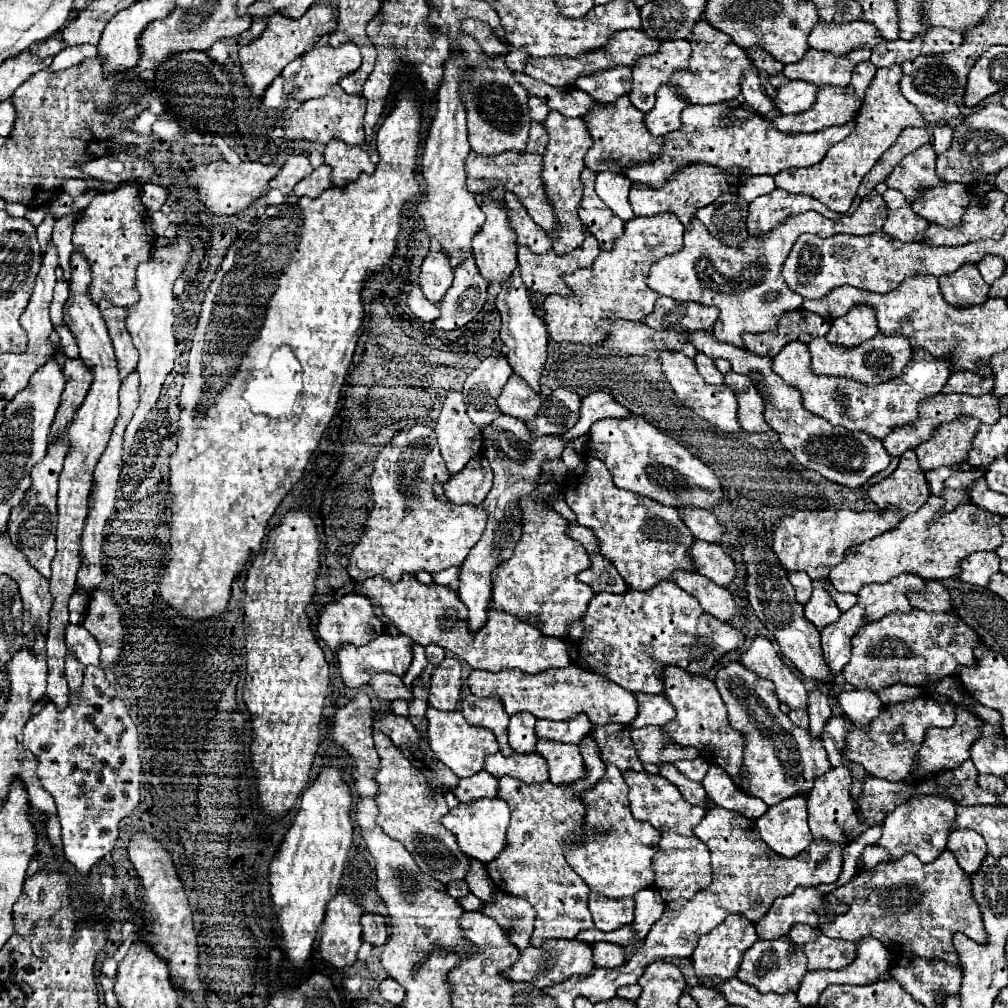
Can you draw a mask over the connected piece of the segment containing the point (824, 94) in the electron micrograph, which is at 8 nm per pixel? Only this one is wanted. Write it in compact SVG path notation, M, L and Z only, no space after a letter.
M862 62L860 66L856 66L856 72L852 72L852 82L848 84L846 92L844 88L836 88L836 86L824 86L820 88L816 106L812 106L812 110L808 112L798 112L798 114L780 114L778 118L772 120L772 124L782 132L782 134L808 134L808 132L818 132L822 128L828 126L840 126L844 122L848 122L852 116L858 114L860 106L862 106L862 94L868 88L870 80L876 74L876 66L872 62Z

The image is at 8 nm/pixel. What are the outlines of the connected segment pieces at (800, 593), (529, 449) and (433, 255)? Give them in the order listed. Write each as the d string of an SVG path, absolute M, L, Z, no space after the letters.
M796 572L796 574L790 574L790 584L794 586L796 590L796 598L804 604L808 602L810 594L812 594L812 580L808 578L808 574L802 574L802 572Z
M500 416L496 422L492 422L482 432L484 436L484 454L490 460L490 466L494 470L494 486L488 492L486 500L482 502L482 508L488 512L488 524L486 530L476 542L476 546L468 552L468 558L464 560L464 566L460 566L460 586L458 596L468 608L468 630L474 634L478 632L486 620L488 620L488 604L492 602L492 570L506 562L516 542L522 536L522 510L520 500L522 496L530 496L532 500L542 500L550 508L554 508L558 514L562 514L568 522L576 522L576 516L568 508L564 494L558 492L558 486L554 480L538 482L542 476L542 464L548 460L558 460L566 448L564 436L532 436L528 426L516 418Z
M440 248L430 250L420 270L420 288L424 296L428 296L432 302L440 302L450 284L452 284L450 256Z

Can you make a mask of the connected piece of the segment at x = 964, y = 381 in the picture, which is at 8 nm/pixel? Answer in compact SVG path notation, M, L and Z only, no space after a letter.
M980 361L980 368L976 374L972 372L956 372L948 378L946 386L942 388L944 394L988 394L992 392L994 379L988 362Z

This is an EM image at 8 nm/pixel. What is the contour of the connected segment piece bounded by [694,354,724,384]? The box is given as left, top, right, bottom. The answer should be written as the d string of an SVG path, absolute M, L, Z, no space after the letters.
M700 354L700 358L694 360L696 362L696 368L700 372L700 376L708 382L708 384L722 384L724 382L724 376L720 374L720 370L716 368L714 360L708 358L706 354Z

